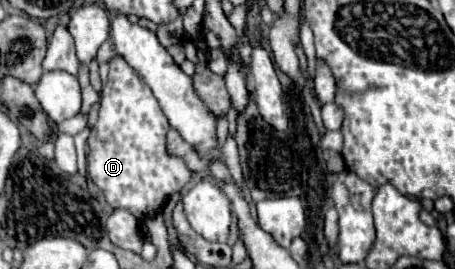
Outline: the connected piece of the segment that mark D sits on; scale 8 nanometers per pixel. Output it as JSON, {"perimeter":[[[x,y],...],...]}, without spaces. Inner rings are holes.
{"perimeter":[[[116,56],[110,60],[110,72],[108,82],[102,90],[102,102],[98,110],[98,120],[92,126],[90,138],[88,138],[88,176],[92,182],[104,192],[106,202],[112,208],[128,208],[138,218],[154,216],[162,206],[166,204],[168,196],[172,192],[180,192],[180,188],[190,180],[192,172],[186,168],[182,158],[170,156],[166,152],[166,132],[170,124],[164,116],[158,100],[154,98],[152,90],[146,86],[146,82],[126,64],[122,56]]]}

